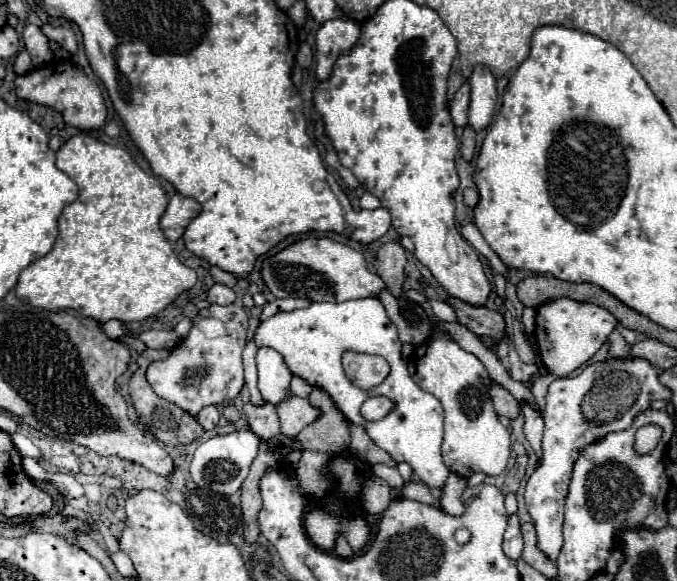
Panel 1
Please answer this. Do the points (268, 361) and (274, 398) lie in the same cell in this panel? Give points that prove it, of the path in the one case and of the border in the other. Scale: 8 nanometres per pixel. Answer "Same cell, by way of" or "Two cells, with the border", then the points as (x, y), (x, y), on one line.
Same cell, by way of (272, 380)

